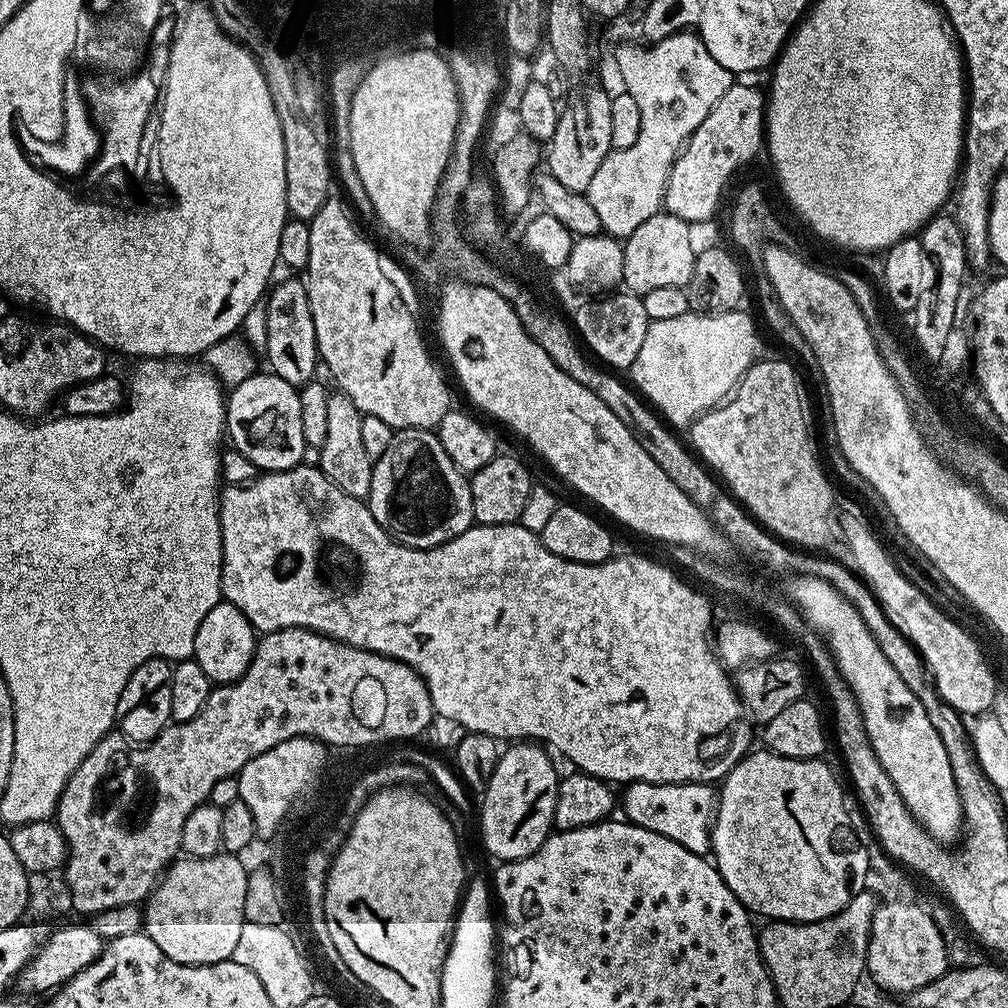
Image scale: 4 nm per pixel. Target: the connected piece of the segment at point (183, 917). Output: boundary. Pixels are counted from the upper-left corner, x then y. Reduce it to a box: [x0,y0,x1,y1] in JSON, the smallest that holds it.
[142,854,249,964]

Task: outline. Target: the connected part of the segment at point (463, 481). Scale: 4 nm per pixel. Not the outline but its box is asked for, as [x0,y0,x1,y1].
[366,428,473,548]

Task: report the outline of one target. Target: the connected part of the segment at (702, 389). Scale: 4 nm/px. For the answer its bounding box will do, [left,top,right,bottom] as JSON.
[630,310,761,426]

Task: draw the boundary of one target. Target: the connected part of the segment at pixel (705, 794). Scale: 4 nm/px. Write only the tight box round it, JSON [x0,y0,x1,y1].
[624,782,717,853]

